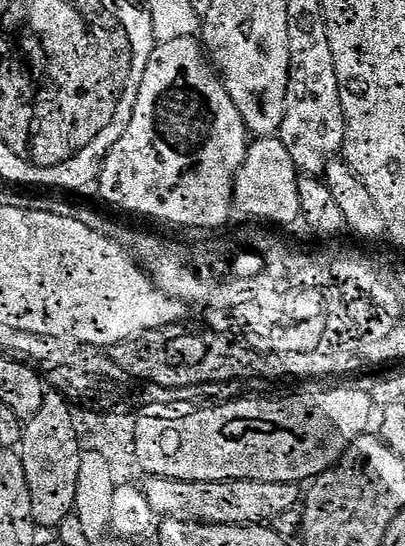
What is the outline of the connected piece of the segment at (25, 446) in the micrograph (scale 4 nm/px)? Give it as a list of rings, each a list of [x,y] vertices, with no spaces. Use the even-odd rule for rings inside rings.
[[[49,392],[44,406],[33,417],[27,418],[24,438],[18,452],[26,471],[26,483],[32,496],[32,518],[37,526],[52,529],[74,513],[75,491],[79,483],[82,437],[76,434],[76,421],[72,409],[59,397]]]

